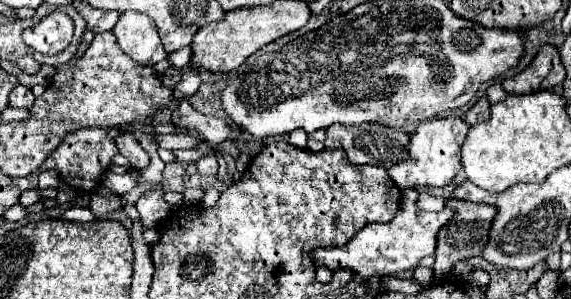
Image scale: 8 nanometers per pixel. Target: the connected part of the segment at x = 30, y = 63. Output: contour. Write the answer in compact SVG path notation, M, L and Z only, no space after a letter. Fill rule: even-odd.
M23 56L23 58L19 58L19 60L17 60L17 66L19 66L23 72L27 72L27 74L37 74L39 68L41 68L41 64L39 64L33 56Z

